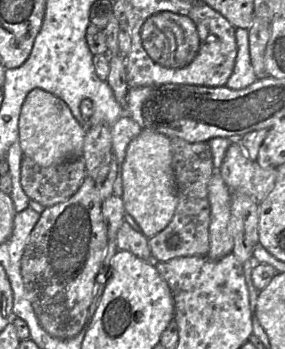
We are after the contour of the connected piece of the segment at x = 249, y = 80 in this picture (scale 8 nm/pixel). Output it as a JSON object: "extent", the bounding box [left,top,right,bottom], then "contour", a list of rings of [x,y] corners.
{"extent":[226,28,257,90],"contour":[[[235,28],[237,55],[233,72],[229,77],[226,87],[240,90],[248,87],[257,79],[250,61],[248,30]]]}

